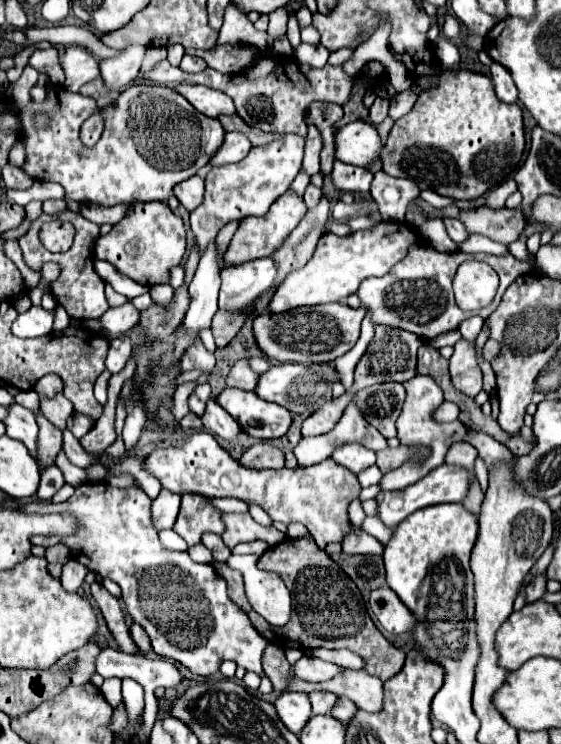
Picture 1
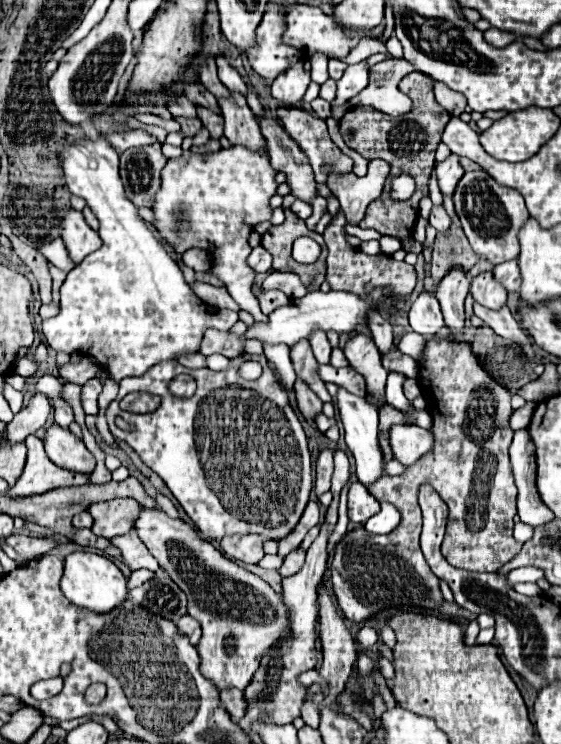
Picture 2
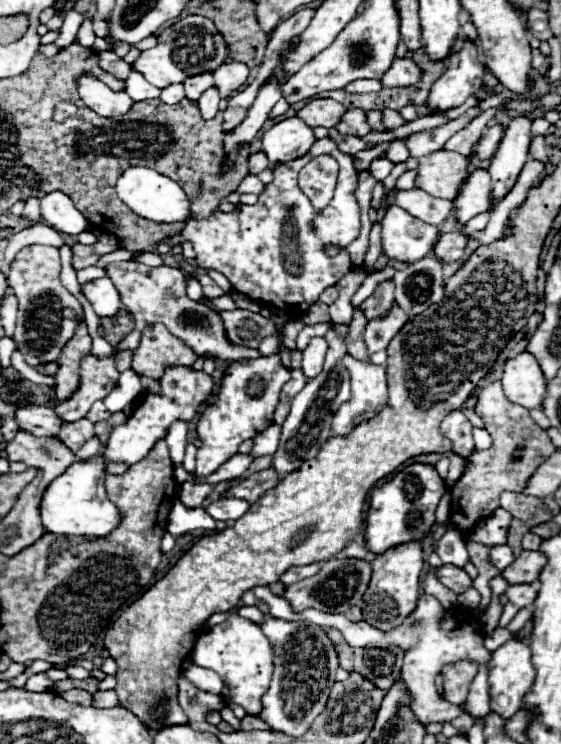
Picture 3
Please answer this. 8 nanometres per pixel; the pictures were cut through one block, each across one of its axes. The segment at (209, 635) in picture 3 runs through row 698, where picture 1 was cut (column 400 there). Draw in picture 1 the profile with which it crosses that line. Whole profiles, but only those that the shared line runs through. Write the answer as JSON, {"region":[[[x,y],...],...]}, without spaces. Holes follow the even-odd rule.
{"region":[[[380,224],[374,230],[358,230],[348,238],[340,238],[334,234],[324,234],[314,250],[314,256],[308,264],[286,276],[284,284],[272,296],[270,312],[286,312],[298,306],[314,306],[326,302],[340,302],[354,294],[362,280],[368,276],[384,276],[398,264],[406,254],[412,242],[420,242],[420,236],[404,226],[404,224]]]}

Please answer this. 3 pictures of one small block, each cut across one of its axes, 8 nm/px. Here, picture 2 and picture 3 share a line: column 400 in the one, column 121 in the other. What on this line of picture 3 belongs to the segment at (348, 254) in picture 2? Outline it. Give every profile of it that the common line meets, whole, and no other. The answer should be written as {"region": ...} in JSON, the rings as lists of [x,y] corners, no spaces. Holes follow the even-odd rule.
{"region":[[[112,262],[106,266],[108,278],[114,282],[116,290],[120,292],[124,310],[130,312],[136,320],[136,330],[142,330],[146,324],[160,322],[168,326],[168,330],[180,338],[186,346],[192,346],[196,356],[202,358],[218,358],[218,360],[244,360],[244,358],[258,358],[260,352],[252,348],[244,348],[240,344],[232,344],[224,330],[222,316],[212,310],[204,302],[194,302],[186,296],[186,274],[180,268],[170,266],[156,266],[150,268],[138,262]]]}

